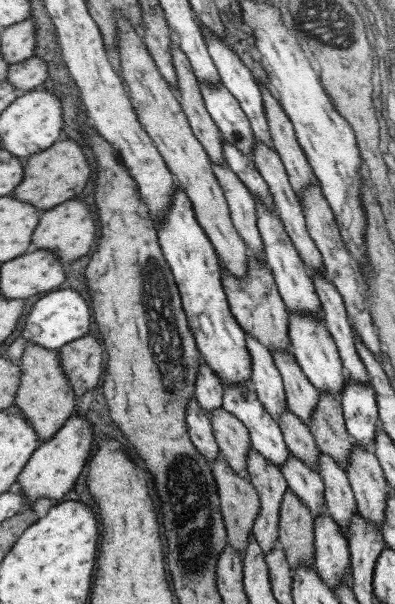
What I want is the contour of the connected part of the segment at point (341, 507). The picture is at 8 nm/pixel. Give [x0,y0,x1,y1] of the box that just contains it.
[318,452,358,537]

